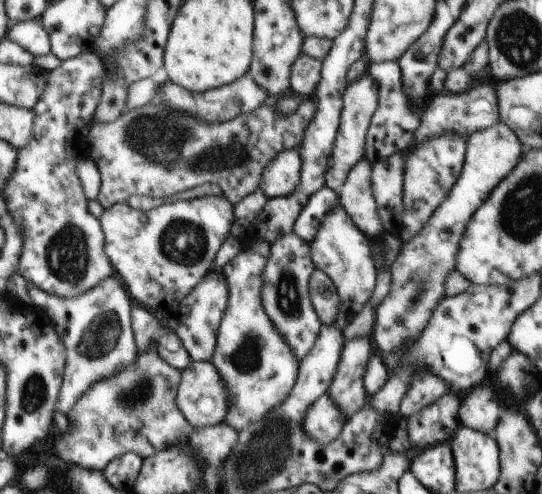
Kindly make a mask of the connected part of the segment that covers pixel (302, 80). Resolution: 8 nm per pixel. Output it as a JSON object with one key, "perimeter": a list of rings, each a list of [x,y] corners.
{"perimeter":[[[302,52],[290,68],[290,90],[302,98],[314,98],[315,89],[321,80],[321,67],[322,61]]]}

